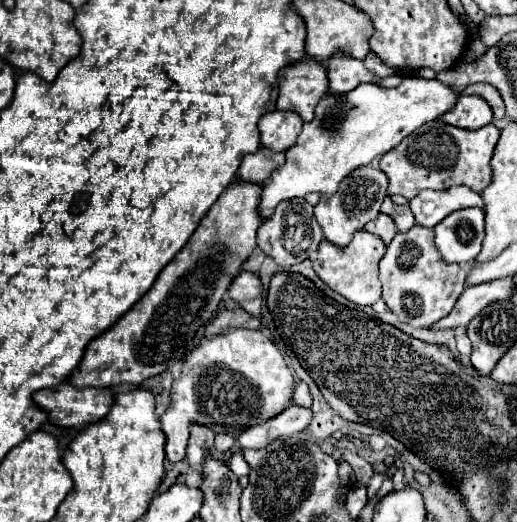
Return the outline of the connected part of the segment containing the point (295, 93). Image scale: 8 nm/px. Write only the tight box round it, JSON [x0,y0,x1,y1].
[278,56,328,120]

